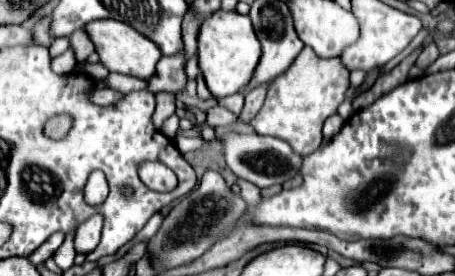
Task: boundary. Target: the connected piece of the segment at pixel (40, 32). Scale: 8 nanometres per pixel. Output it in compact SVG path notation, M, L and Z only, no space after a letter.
M50 17L42 19L42 21L36 25L36 29L34 29L36 41L38 41L40 45L44 45L44 47L50 47L50 45L52 45L52 37L48 37L48 19L50 19Z

